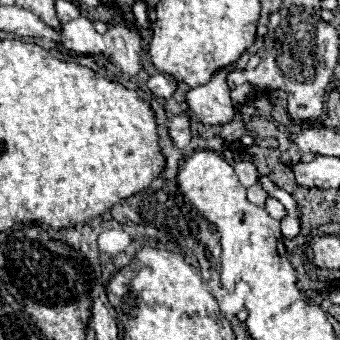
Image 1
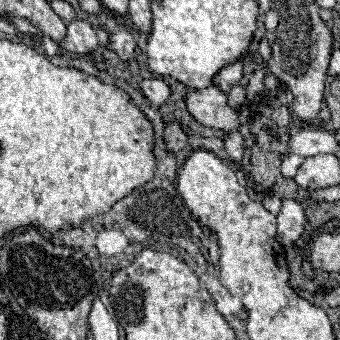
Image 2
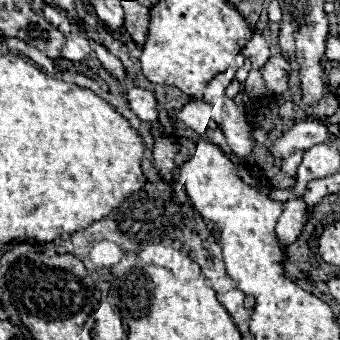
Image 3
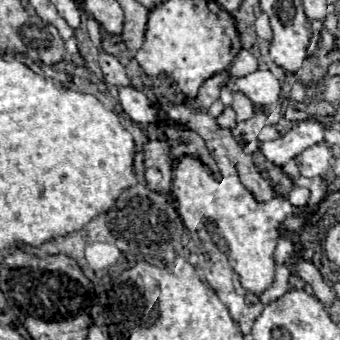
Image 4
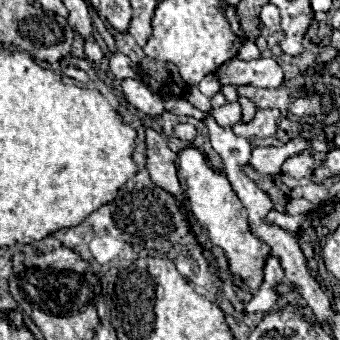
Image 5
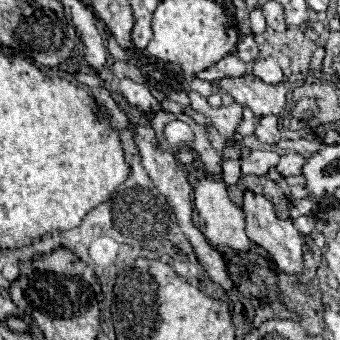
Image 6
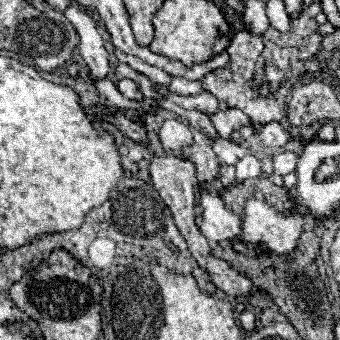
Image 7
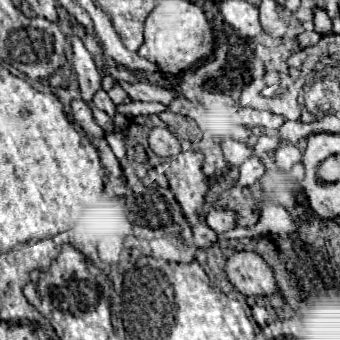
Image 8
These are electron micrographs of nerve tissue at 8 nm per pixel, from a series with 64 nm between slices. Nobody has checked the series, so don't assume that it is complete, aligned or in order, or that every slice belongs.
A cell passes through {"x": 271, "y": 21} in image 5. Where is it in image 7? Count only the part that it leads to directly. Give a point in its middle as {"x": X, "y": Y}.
{"x": 279, "y": 18}

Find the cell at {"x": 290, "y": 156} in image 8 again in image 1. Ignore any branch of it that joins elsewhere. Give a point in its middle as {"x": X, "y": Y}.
{"x": 324, "y": 172}

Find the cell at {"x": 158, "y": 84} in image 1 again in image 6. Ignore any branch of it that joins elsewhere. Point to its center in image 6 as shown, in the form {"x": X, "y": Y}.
{"x": 137, "y": 94}

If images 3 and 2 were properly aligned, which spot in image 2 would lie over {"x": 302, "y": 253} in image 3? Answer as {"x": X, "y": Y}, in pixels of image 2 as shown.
{"x": 298, "y": 262}

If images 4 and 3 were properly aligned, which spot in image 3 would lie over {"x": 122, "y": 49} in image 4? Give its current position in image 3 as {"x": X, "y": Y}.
{"x": 124, "y": 50}

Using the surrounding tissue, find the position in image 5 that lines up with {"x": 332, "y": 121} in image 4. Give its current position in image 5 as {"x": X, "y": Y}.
{"x": 326, "y": 129}

